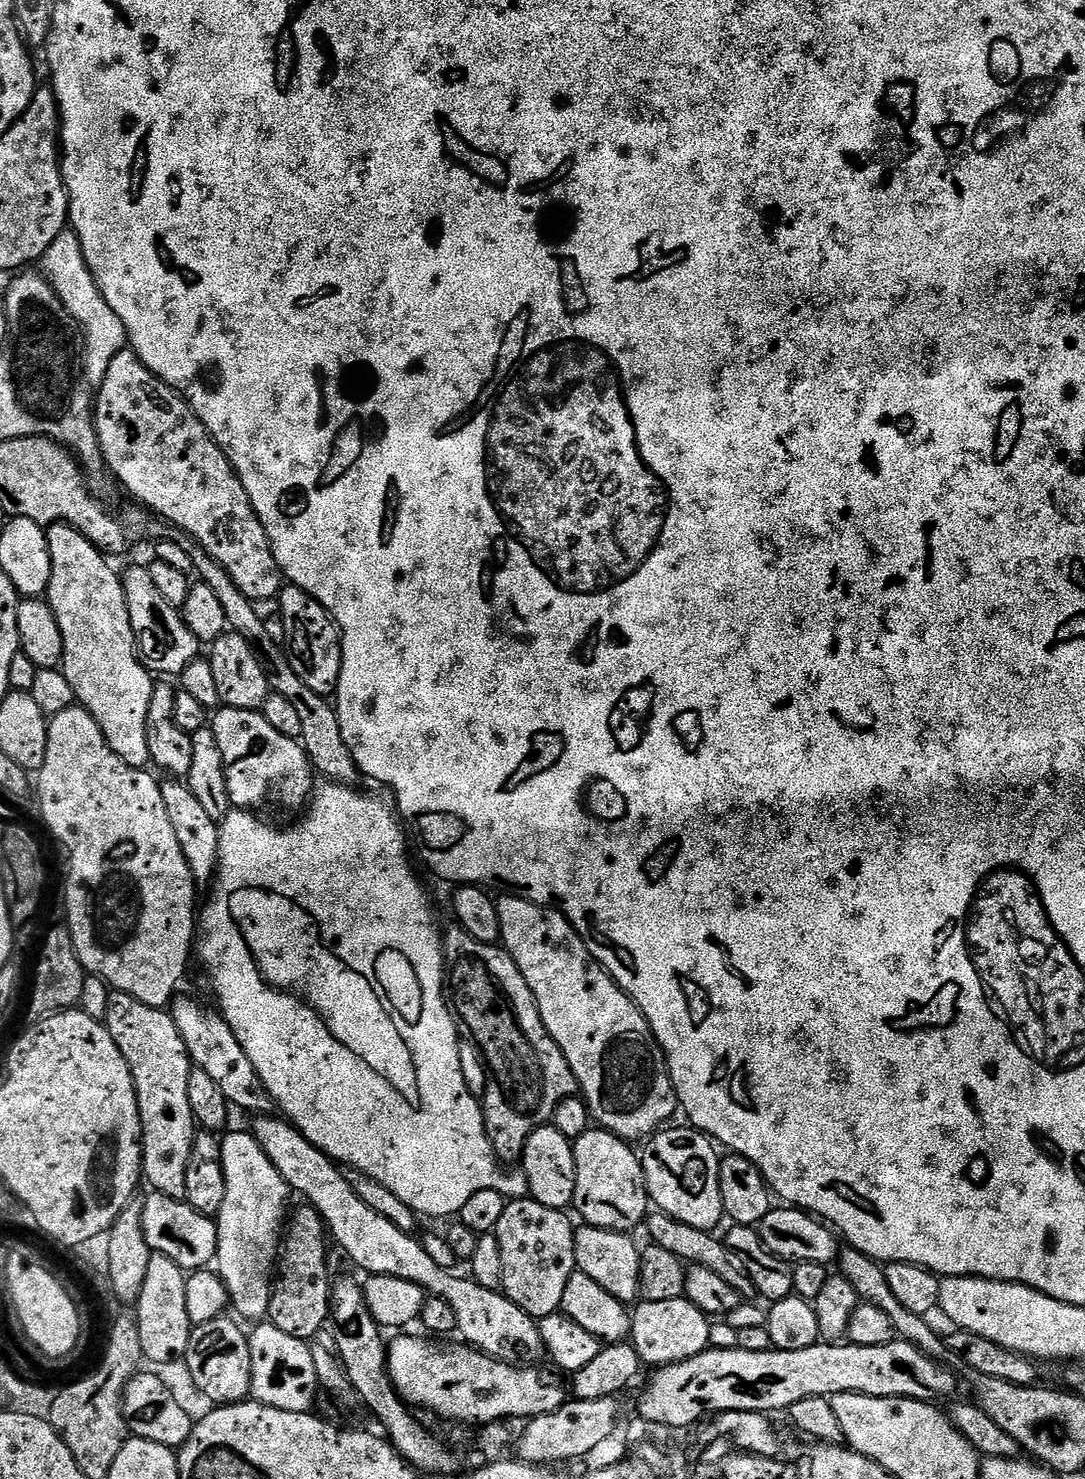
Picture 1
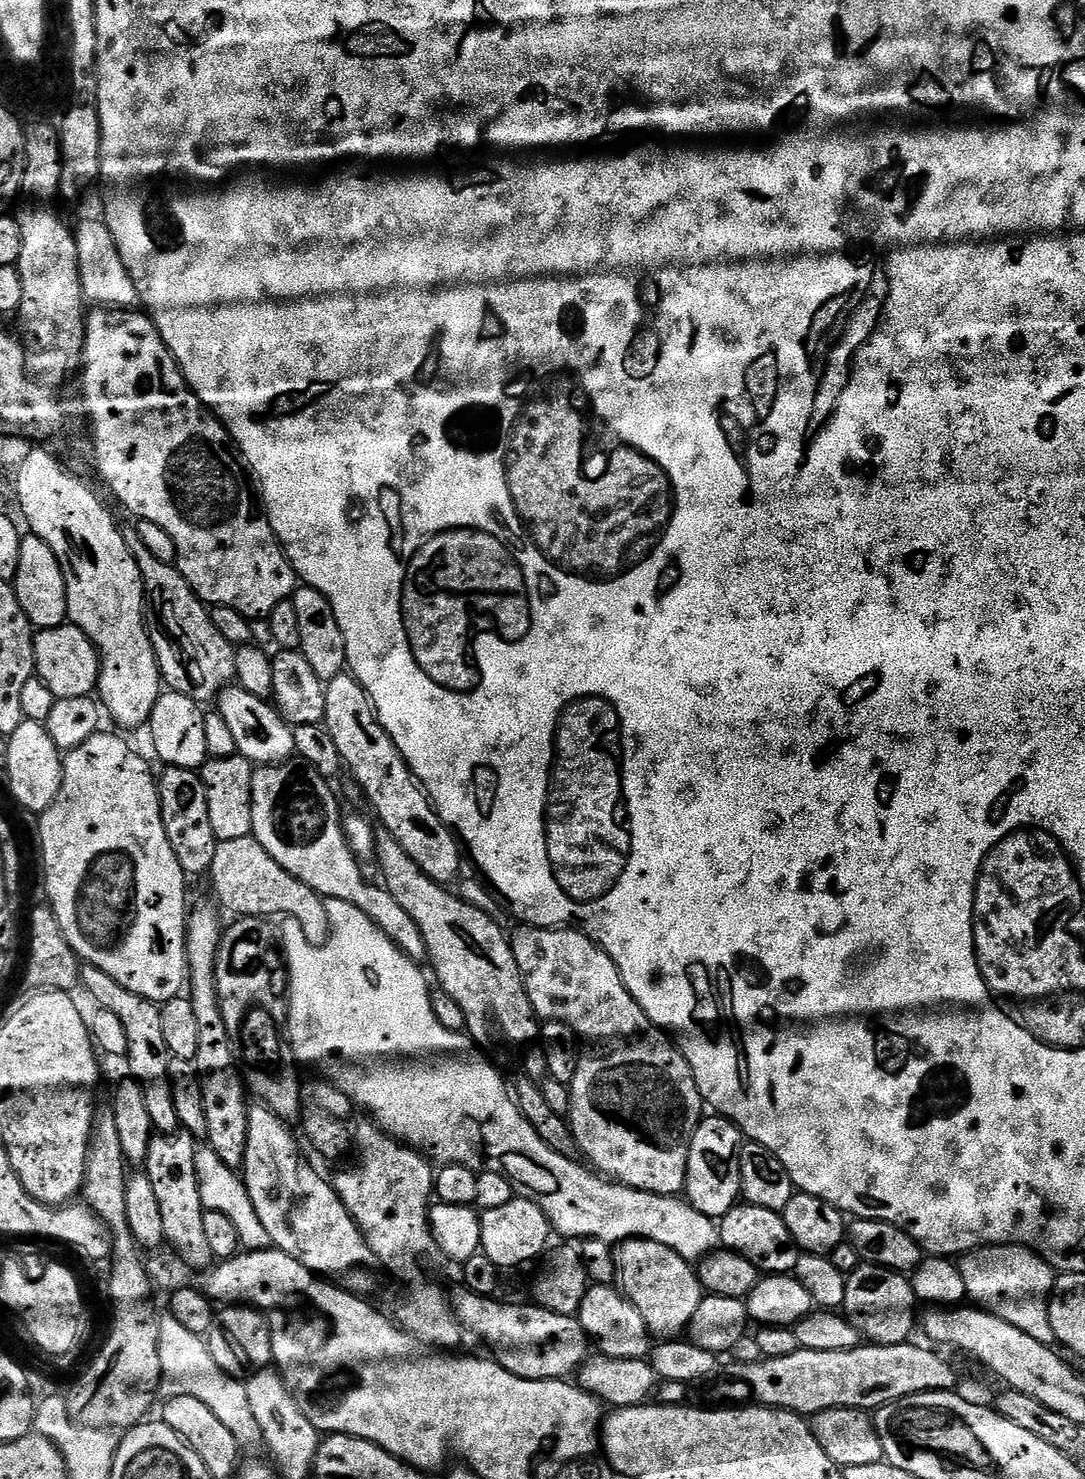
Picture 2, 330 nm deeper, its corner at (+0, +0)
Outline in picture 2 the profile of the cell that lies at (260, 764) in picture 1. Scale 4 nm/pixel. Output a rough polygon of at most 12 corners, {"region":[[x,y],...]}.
{"region":[[295,759],[252,774],[252,836],[324,900],[358,906],[409,960],[414,918],[367,884],[340,804]]}

